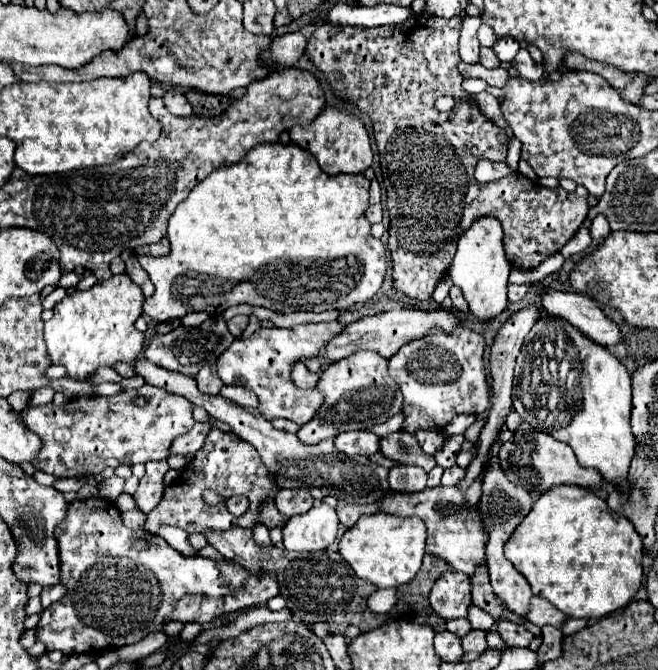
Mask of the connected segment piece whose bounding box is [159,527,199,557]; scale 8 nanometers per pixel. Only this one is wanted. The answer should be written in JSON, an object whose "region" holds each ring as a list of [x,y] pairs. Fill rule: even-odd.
{"region":[[[161,527],[159,537],[163,537],[173,549],[177,549],[185,557],[197,557],[199,555],[199,551],[189,543],[187,533],[179,527]]]}

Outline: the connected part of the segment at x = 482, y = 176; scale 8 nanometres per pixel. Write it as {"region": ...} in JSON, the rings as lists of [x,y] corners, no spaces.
{"region":[[[481,159],[475,167],[475,179],[481,181],[481,183],[489,183],[489,181],[495,181],[495,179],[503,179],[507,177],[511,171],[505,163],[495,163],[495,161],[489,161],[489,159]]]}

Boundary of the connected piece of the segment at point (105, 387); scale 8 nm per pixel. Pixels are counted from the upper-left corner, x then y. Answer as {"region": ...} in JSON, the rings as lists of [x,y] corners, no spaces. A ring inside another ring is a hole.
{"region":[[[101,383],[91,388],[95,396],[111,396],[121,391],[116,383]]]}

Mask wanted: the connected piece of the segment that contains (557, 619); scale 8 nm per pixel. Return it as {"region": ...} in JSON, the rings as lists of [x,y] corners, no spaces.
{"region":[[[541,597],[531,599],[531,611],[529,611],[527,619],[537,627],[553,625],[555,629],[561,629],[563,623],[567,621],[565,613],[561,613],[559,609],[553,609],[553,605],[549,605],[549,601],[545,601]]]}

